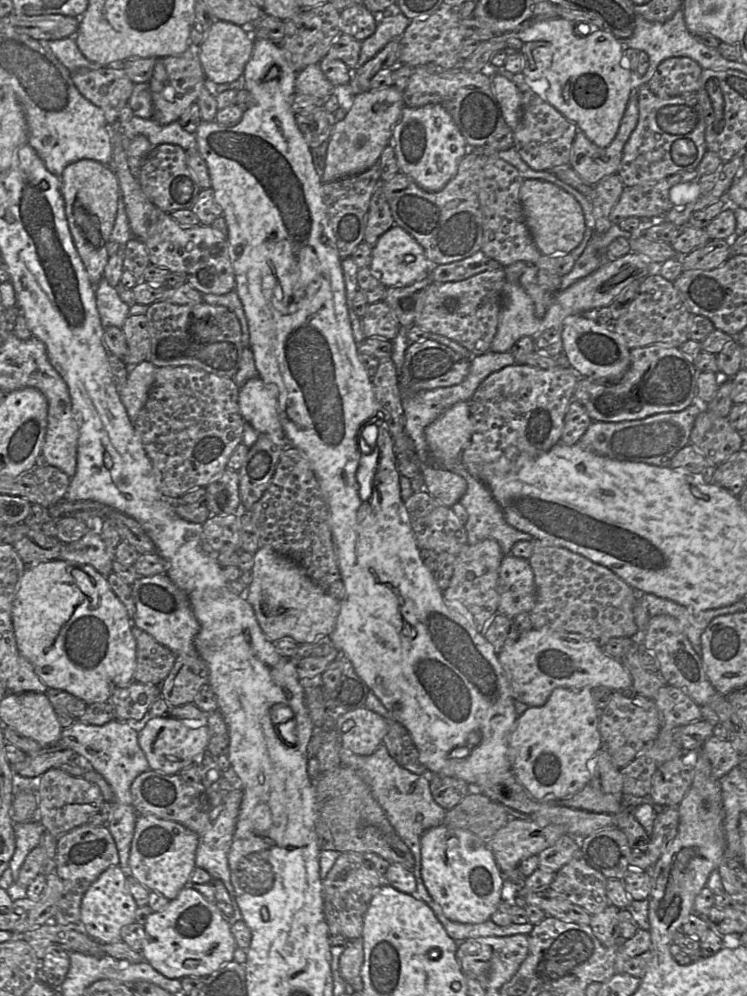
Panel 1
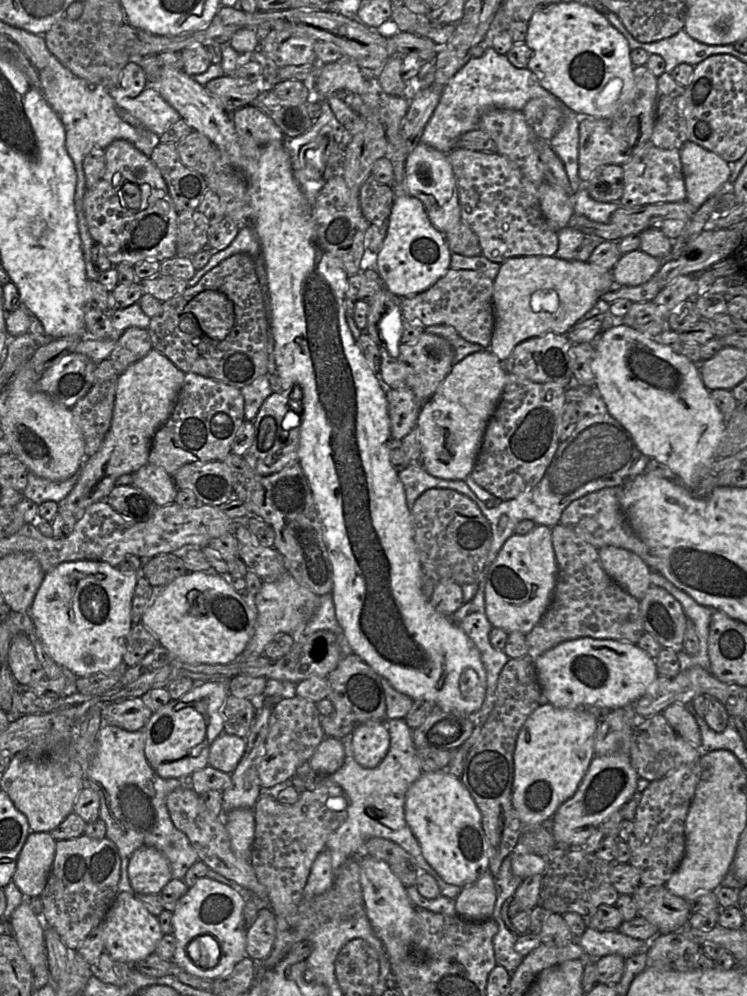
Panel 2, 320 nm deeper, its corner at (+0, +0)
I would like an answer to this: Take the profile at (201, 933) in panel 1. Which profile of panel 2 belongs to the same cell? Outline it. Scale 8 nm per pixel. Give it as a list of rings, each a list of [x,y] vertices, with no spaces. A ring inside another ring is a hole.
[[[206,876],[197,880],[178,900],[176,908],[172,912],[173,935],[176,938],[173,962],[186,973],[202,979],[214,980],[229,973],[238,962],[248,957],[246,950],[247,930],[243,920],[245,904],[243,897],[232,887]],[[202,935],[213,936],[220,947],[219,961],[211,969],[202,969],[196,965],[187,952],[187,947],[192,940]]]

